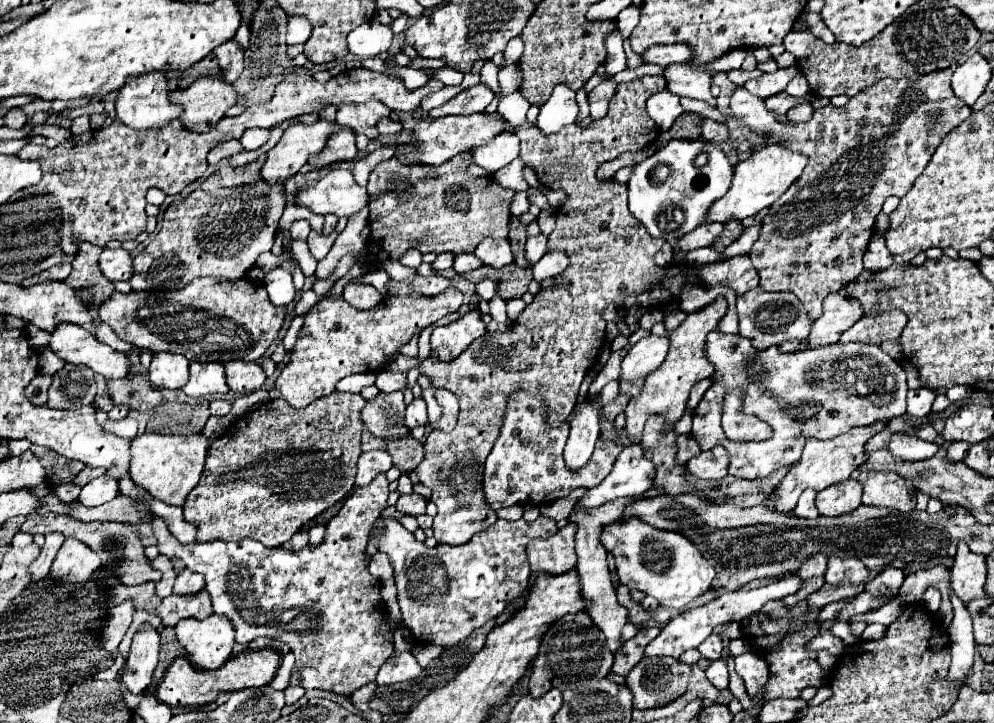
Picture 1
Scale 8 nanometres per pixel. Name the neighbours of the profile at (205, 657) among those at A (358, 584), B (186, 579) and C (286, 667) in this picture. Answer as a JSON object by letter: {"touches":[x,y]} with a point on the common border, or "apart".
{"A":{"touches":[230,622]},"B":"apart","C":"apart"}

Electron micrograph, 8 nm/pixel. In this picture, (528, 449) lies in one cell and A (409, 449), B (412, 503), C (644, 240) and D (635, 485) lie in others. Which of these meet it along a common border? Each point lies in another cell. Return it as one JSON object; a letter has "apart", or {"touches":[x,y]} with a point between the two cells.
{"A":"apart","B":"apart","C":{"touches":[499,434]},"D":{"touches":[610,470]}}

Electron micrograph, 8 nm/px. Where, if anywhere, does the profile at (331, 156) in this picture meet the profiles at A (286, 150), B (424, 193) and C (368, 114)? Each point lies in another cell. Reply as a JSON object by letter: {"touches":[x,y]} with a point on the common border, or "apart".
{"A":{"touches":[324,145]},"B":"apart","C":{"touches":[348,128]}}

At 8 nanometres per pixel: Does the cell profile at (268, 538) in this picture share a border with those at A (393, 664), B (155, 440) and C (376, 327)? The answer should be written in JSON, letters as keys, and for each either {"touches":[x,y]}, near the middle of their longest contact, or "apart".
{"A":"apart","B":{"touches":[201,473]},"C":{"touches":[307,404]}}

